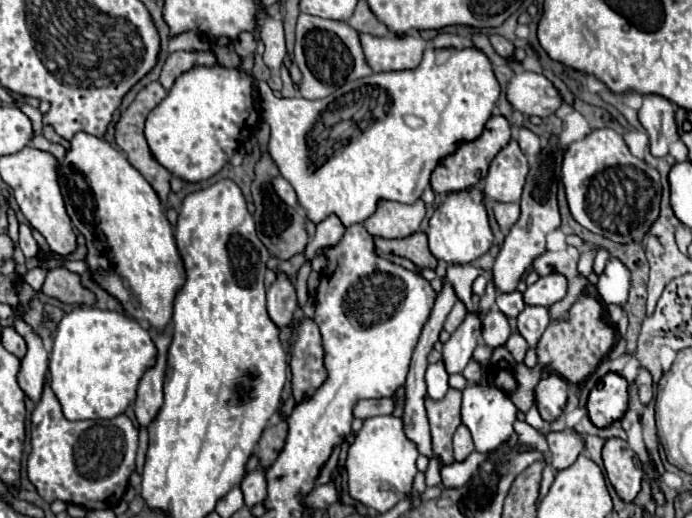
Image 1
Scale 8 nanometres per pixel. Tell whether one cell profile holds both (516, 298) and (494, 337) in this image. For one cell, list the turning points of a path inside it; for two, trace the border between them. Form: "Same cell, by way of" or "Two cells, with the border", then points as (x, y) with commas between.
Two cells, with the border (496, 305), (501, 310), (501, 313), (503, 313), (505, 317), (508, 317), (508, 320)

